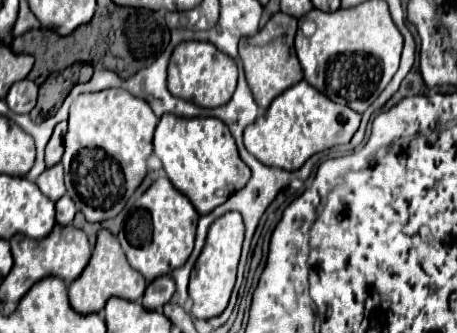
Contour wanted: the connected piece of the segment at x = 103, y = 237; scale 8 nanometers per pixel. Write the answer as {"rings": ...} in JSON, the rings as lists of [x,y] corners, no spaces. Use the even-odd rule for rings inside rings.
{"rings":[[[100,229],[92,257],[90,257],[86,269],[82,271],[82,275],[68,287],[68,295],[70,295],[70,305],[78,313],[96,313],[106,305],[106,301],[110,297],[138,301],[144,295],[144,289],[146,289],[144,285],[146,285],[146,281],[142,279],[142,275],[138,275],[138,271],[134,271],[130,267],[130,263],[126,263],[126,255],[124,255],[118,239],[108,229]]]}

